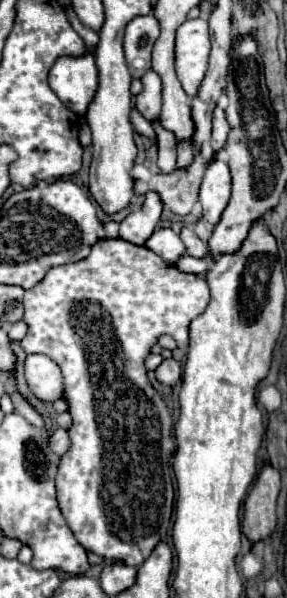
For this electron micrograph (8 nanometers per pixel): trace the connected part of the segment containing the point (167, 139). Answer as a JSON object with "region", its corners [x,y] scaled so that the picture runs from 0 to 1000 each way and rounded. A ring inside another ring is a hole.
{"region":[[[537,202],[530,212],[547,226],[547,276],[554,281],[568,281],[564,289],[592,291],[613,283],[613,231],[596,219],[564,211],[557,202]]]}

